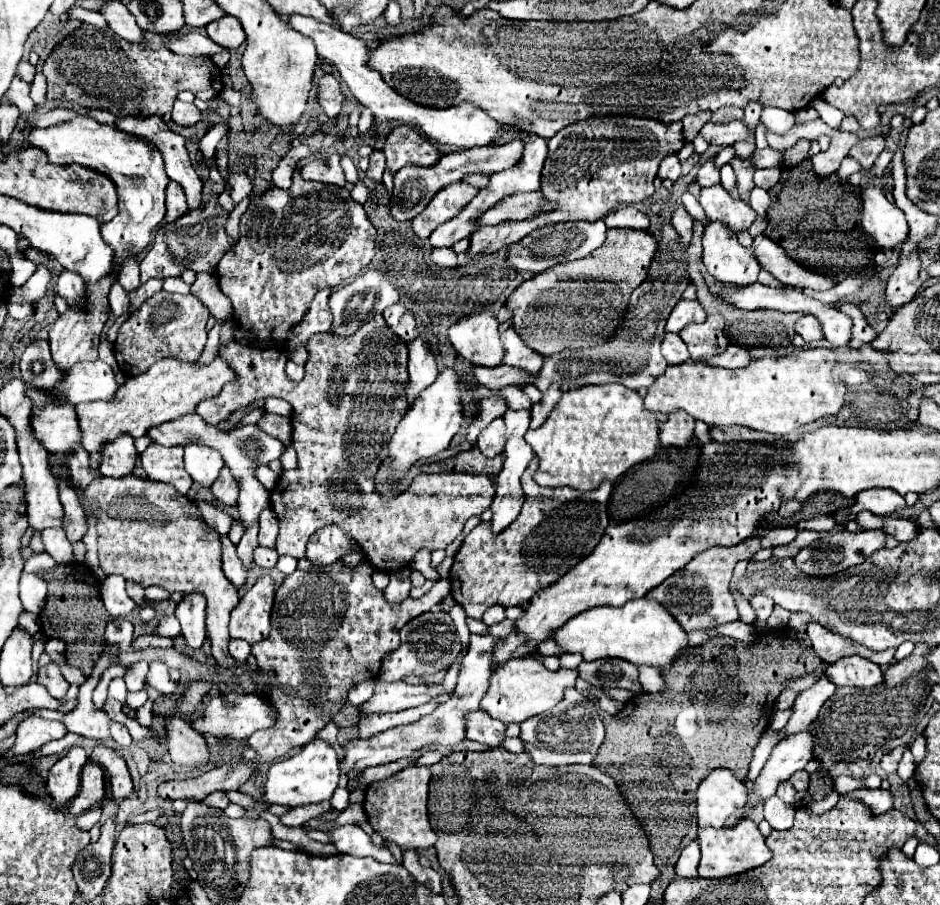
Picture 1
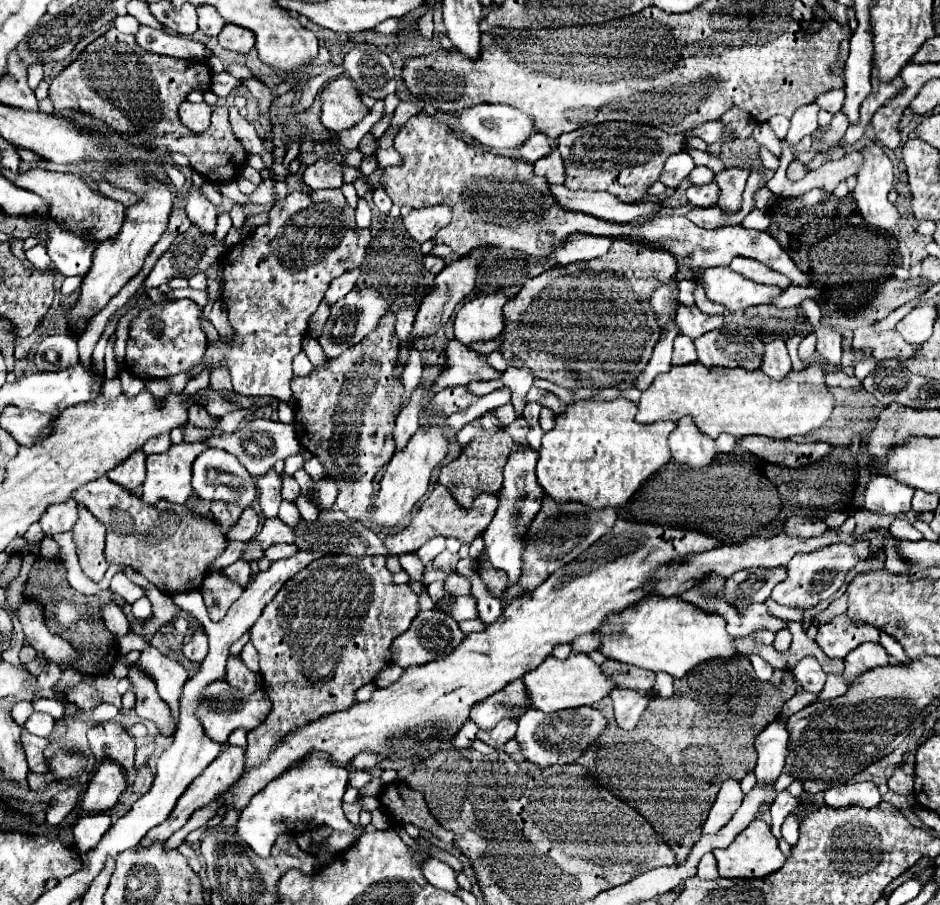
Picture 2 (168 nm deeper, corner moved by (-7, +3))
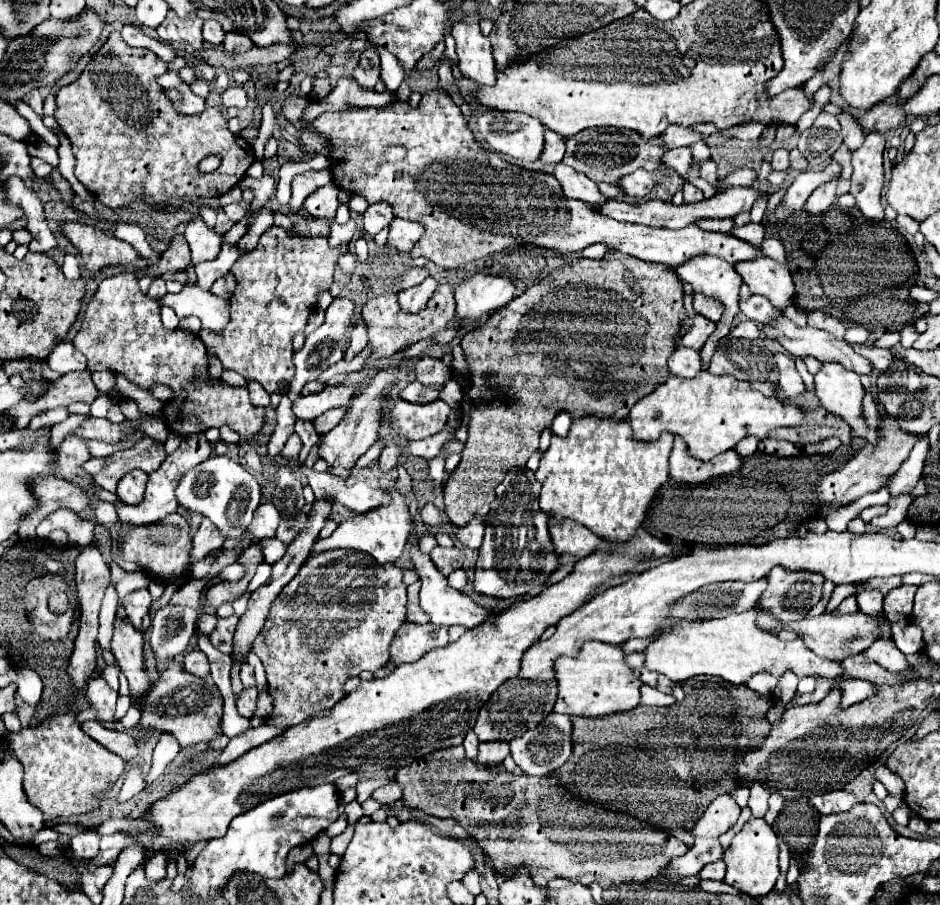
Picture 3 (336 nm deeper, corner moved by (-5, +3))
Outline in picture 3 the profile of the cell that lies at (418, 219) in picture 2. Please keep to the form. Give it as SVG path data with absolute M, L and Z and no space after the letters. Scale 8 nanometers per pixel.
M394 217L394 221L390 223L388 243L394 245L398 251L408 253L422 235L424 235L424 225L422 223Z

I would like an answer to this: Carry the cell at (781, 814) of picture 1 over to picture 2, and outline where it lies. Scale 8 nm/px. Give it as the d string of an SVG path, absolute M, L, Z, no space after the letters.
M796 815L786 817L786 821L782 825L782 837L786 839L786 843L790 847L796 845L796 841L798 841L798 819L796 819Z

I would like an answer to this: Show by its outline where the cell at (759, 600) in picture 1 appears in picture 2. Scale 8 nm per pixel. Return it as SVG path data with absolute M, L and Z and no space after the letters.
M856 543L856 545L832 545L818 549L814 553L804 553L804 555L794 555L792 561L786 565L786 579L778 583L772 591L772 599L778 605L786 605L792 609L810 609L816 607L820 601L832 597L842 585L844 585L844 575L856 567L856 563L864 561L868 557L868 543Z

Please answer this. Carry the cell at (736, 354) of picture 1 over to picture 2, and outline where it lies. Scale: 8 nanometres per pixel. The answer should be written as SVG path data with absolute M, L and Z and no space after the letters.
M774 339L774 341L766 343L762 371L766 375L770 375L772 379L782 379L784 375L788 375L788 371L792 371L792 363L788 357L784 339Z

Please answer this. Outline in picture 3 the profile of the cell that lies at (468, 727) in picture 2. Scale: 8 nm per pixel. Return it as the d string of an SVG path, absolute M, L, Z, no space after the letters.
M470 731L470 733L466 735L466 739L464 739L464 749L466 749L466 755L468 755L472 761L476 761L476 755L478 755L478 739L476 739L474 731Z

